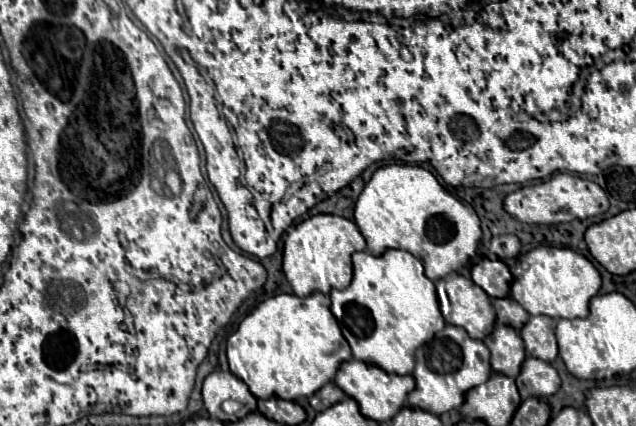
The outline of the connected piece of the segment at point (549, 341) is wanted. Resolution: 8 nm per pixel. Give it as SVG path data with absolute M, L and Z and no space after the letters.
M531 316L521 330L527 356L553 362L557 358L557 340L555 340L555 320L549 316Z

